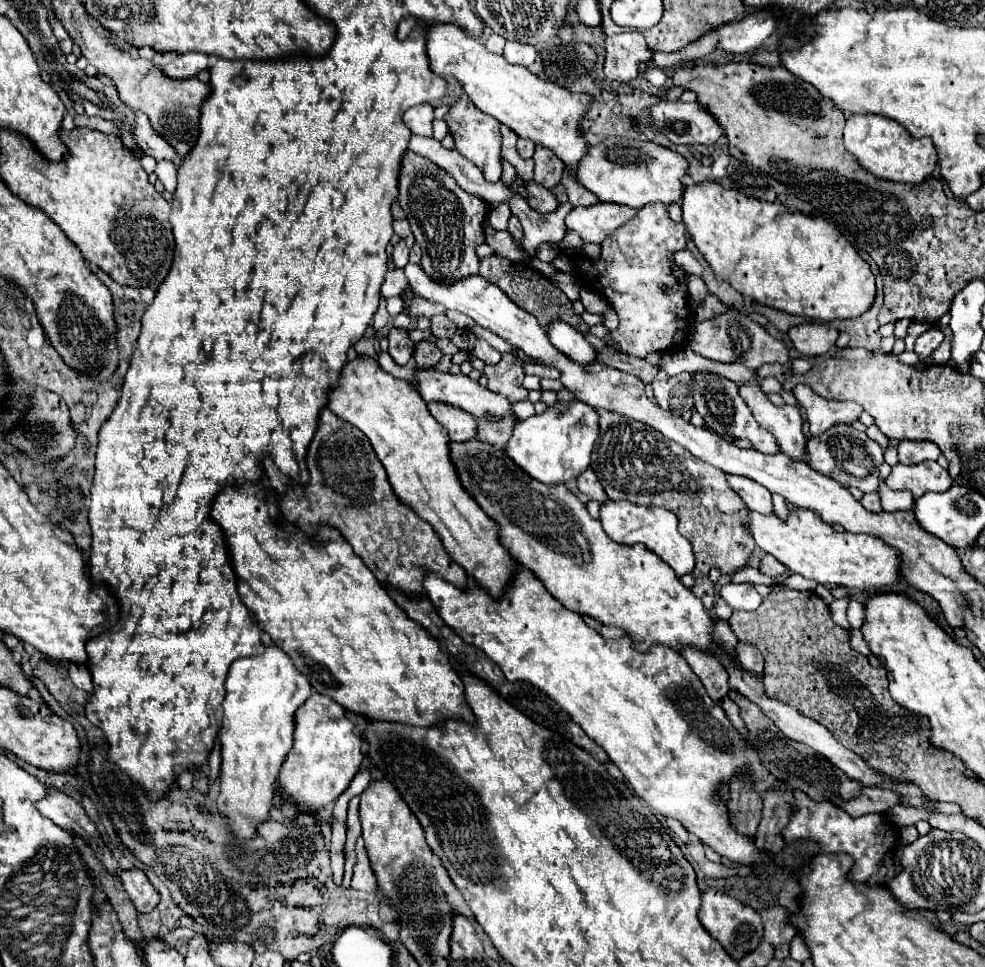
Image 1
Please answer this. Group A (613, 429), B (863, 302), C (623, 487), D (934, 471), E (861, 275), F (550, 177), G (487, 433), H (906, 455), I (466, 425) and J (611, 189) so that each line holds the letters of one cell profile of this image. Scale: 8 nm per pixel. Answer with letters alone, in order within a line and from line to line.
A C
B E
D
F
G
H
I
J

